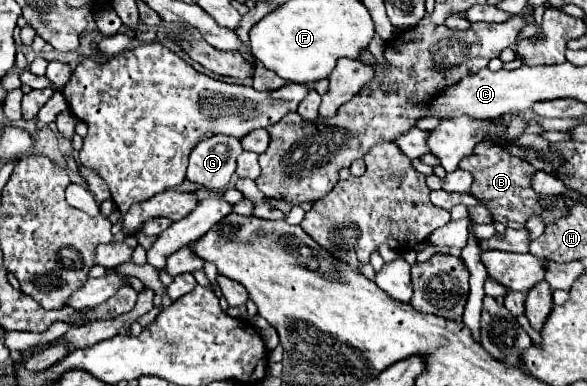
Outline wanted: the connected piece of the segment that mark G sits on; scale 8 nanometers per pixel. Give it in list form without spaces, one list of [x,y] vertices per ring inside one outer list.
[[[213,135],[201,141],[189,155],[187,179],[201,183],[207,189],[225,191],[241,151],[243,147],[235,137]]]

